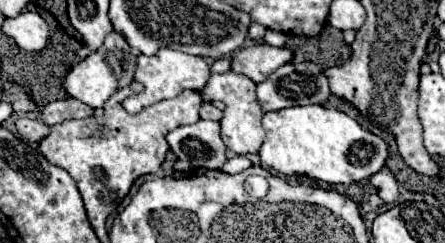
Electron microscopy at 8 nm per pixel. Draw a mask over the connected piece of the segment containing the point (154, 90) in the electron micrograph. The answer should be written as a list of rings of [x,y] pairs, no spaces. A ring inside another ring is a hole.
[[[163,47],[159,49],[159,53],[155,53],[153,57],[147,57],[147,55],[139,55],[137,57],[137,65],[135,65],[135,81],[143,83],[143,93],[137,93],[137,95],[131,95],[123,101],[123,109],[127,109],[127,113],[135,115],[139,113],[141,109],[149,107],[149,105],[155,105],[157,101],[163,101],[163,99],[171,99],[171,97],[177,97],[179,93],[191,89],[191,91],[203,91],[205,83],[209,81],[209,65],[203,57],[195,57],[195,55],[187,55],[187,53],[181,53],[181,51],[173,51],[169,47]]]

